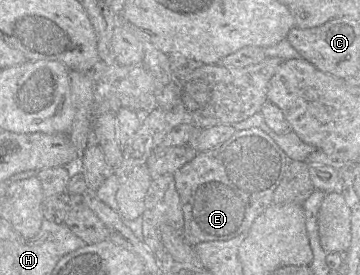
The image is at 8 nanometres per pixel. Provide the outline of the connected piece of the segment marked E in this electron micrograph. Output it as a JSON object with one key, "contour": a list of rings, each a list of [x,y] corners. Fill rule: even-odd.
{"contour":[[[257,127],[237,130],[220,146],[199,152],[174,173],[184,216],[183,236],[186,242],[194,247],[204,242],[227,241],[249,231],[255,219],[273,204],[273,193],[290,162],[274,140]]]}

